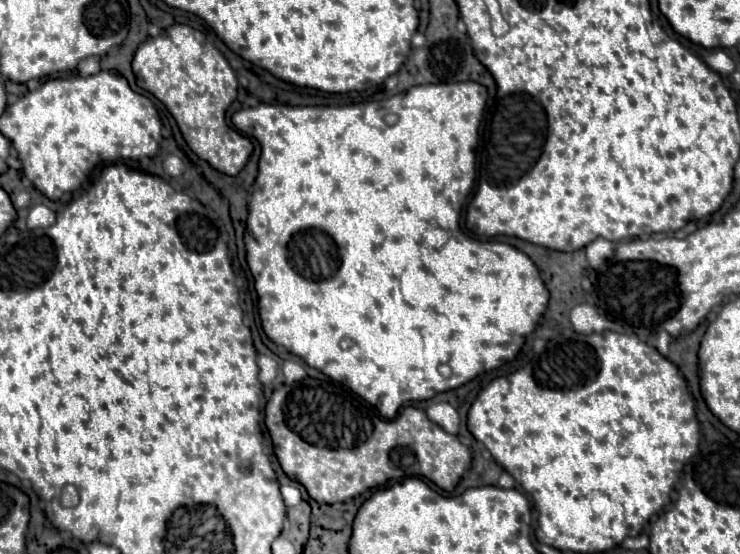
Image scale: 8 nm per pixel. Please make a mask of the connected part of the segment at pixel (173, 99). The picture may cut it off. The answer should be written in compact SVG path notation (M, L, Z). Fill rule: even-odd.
M190 25L168 27L162 35L150 37L138 45L132 59L132 71L136 75L136 85L166 105L176 119L184 141L200 159L208 161L210 167L220 173L240 173L254 145L242 133L230 131L224 121L224 111L236 99L238 81L228 61L204 33Z

